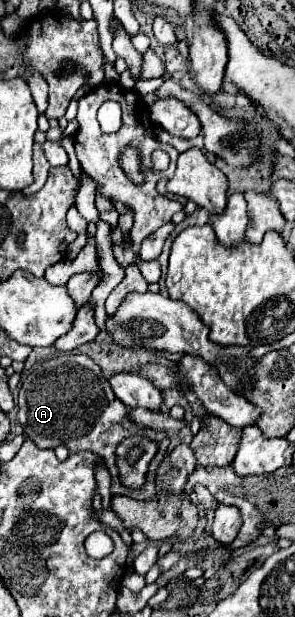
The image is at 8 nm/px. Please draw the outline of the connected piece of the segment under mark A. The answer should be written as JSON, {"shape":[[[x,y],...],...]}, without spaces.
{"shape":[[[60,355],[40,363],[32,371],[28,371],[18,393],[18,421],[22,423],[28,439],[32,439],[38,447],[44,449],[66,445],[70,453],[86,449],[96,455],[102,455],[112,475],[112,495],[150,499],[152,495],[136,495],[134,489],[124,487],[124,483],[120,481],[116,469],[116,447],[132,433],[144,435],[158,445],[158,453],[152,459],[152,467],[158,467],[170,447],[170,439],[164,431],[148,431],[138,425],[132,425],[124,417],[126,413],[128,409],[124,407],[124,403],[120,403],[120,399],[116,399],[110,383],[102,377],[100,367],[88,355]]]}

